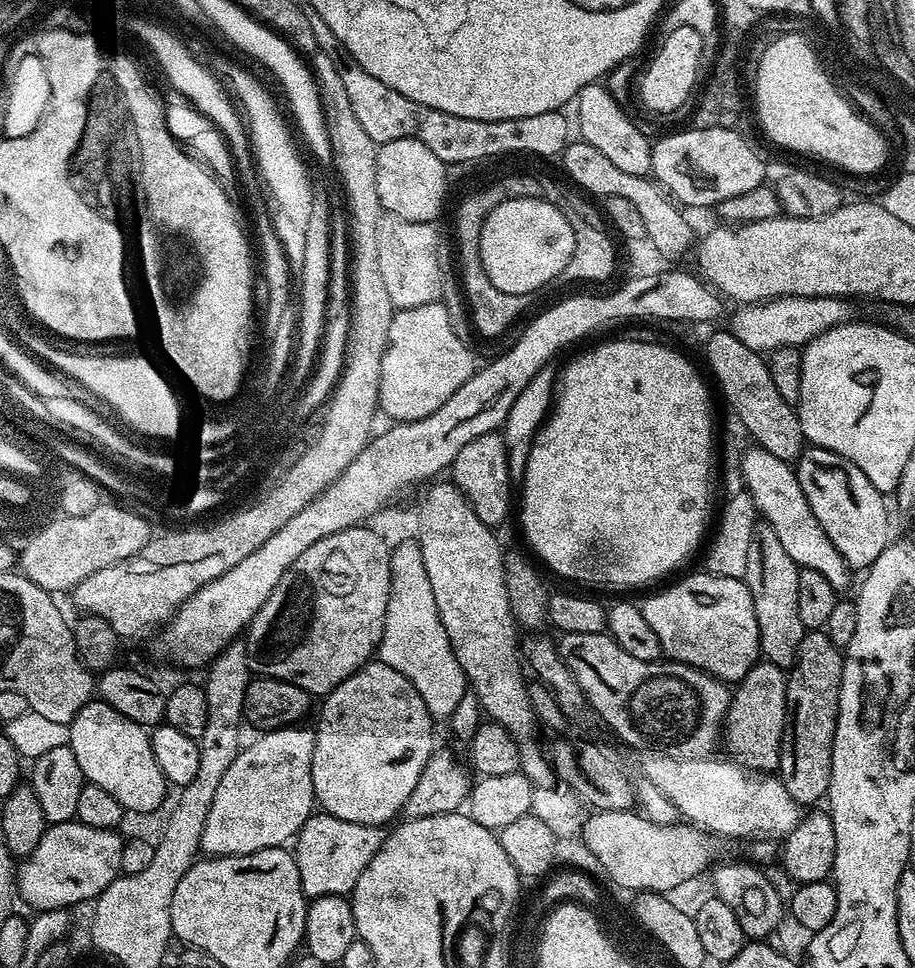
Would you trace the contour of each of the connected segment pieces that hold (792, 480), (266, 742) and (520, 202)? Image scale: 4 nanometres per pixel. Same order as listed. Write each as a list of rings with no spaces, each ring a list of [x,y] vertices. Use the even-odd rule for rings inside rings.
[[[751,447],[745,450],[744,457],[740,460],[740,476],[744,479],[743,487],[754,502],[763,523],[772,528],[774,534],[778,534],[778,542],[782,542],[786,554],[790,554],[790,558],[794,558],[794,562],[800,568],[818,570],[818,574],[824,575],[830,586],[844,590],[851,582],[853,573],[842,558],[842,554],[838,554],[834,542],[826,538],[822,522],[814,518],[810,502],[806,502],[806,494],[802,494],[802,486],[796,476],[795,467],[787,460],[774,458],[774,454],[770,454],[765,448]]]
[[[293,726],[291,728],[275,728],[272,732],[261,731],[257,741],[252,746],[241,748],[238,758],[234,758],[234,762],[230,762],[230,766],[226,769],[226,774],[222,774],[222,782],[214,794],[214,802],[210,802],[210,814],[206,814],[206,827],[202,830],[202,842],[200,843],[200,852],[205,857],[241,856],[242,854],[254,854],[258,850],[266,850],[267,848],[285,847],[299,832],[302,825],[306,823],[308,817],[313,815],[314,809],[317,807],[316,795],[314,794],[314,778],[312,777],[316,733],[311,727],[304,727]]]
[[[538,197],[514,198],[490,210],[480,235],[480,261],[490,282],[498,286],[498,290],[510,295],[536,294],[543,284],[550,283],[555,276],[559,277],[563,273],[572,260],[574,246],[574,230],[562,210]]]

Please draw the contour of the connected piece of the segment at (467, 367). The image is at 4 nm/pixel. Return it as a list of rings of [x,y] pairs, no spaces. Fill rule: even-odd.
[[[439,303],[418,306],[417,308],[402,308],[393,311],[392,325],[386,338],[386,350],[382,354],[382,374],[380,375],[380,403],[383,411],[392,412],[392,420],[407,422],[420,420],[425,414],[436,412],[442,402],[464,380],[469,380],[474,371],[472,352],[464,348],[460,340],[456,340],[456,328],[448,324],[448,312],[440,308]]]

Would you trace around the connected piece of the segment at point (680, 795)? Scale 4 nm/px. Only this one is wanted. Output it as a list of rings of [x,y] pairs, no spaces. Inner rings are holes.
[[[645,751],[640,760],[640,776],[650,782],[650,786],[658,786],[670,802],[674,802],[677,813],[687,823],[695,824],[705,832],[717,837],[748,836],[747,838],[782,838],[798,826],[802,815],[801,805],[796,803],[790,794],[786,794],[786,786],[780,781],[779,775],[765,774],[759,770],[744,767],[743,763],[731,762],[717,758],[690,758],[675,760],[662,752]]]

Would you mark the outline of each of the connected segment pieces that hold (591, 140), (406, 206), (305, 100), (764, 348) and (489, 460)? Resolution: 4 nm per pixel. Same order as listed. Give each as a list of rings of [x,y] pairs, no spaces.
[[[603,83],[588,84],[581,89],[575,96],[575,106],[576,120],[574,116],[574,124],[575,127],[576,124],[580,127],[579,139],[594,146],[594,150],[598,150],[603,156],[610,158],[610,162],[614,162],[614,166],[618,166],[618,170],[622,170],[626,174],[648,176],[651,173],[653,141],[646,134],[642,134],[642,130],[638,130],[638,126],[634,126],[634,122],[630,122],[630,118],[622,110],[622,106],[618,106],[618,102],[614,102],[614,98],[610,98],[607,87]]]
[[[398,138],[379,145],[376,150],[376,177],[381,209],[389,216],[397,216],[410,222],[427,224],[435,221],[444,208],[444,191],[450,188],[448,170],[445,164],[422,142],[414,138]]]
[[[261,23],[258,25],[258,50],[252,50],[251,59],[264,63],[280,79],[280,84],[284,87],[284,92],[288,95],[293,110],[296,111],[296,124],[300,127],[305,142],[312,147],[312,152],[318,159],[324,162],[331,161],[332,151],[328,141],[328,131],[324,125],[324,115],[320,109],[320,94],[309,65],[305,61],[304,64],[300,61],[303,59],[284,37],[277,36],[271,28]]]
[[[779,296],[763,300],[761,304],[745,304],[737,307],[732,316],[730,330],[750,350],[769,354],[778,347],[794,347],[810,343],[818,334],[853,319],[854,312],[847,299],[839,296]]]
[[[499,431],[487,432],[474,438],[474,442],[466,442],[466,446],[458,450],[458,458],[454,458],[450,475],[451,483],[460,489],[484,524],[497,526],[509,519],[514,482],[508,473],[508,446]]]

